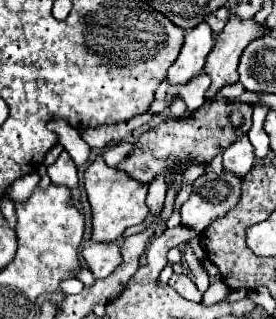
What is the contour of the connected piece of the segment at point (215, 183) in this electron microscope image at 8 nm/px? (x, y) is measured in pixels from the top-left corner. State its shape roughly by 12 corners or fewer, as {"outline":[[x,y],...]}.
{"outline":[[207,172],[181,206],[197,234],[239,204],[243,178]]}

